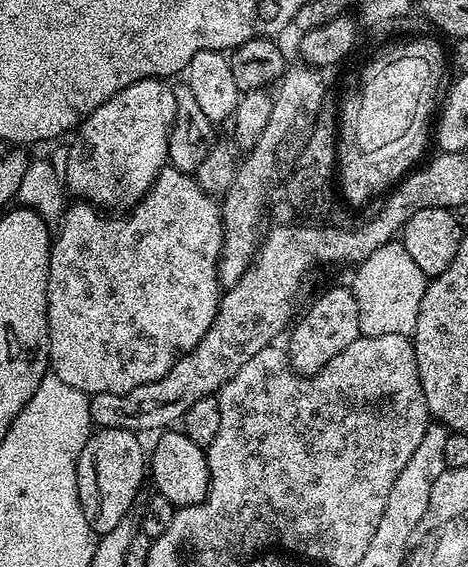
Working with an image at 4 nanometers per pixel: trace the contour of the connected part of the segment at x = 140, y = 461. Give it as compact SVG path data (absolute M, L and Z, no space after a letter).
M98 429L91 434L89 441L78 458L78 496L95 536L102 536L116 525L125 515L131 514L134 502L138 499L138 490L142 487L142 478L148 475L148 455L142 452L142 443L137 434L124 429Z

